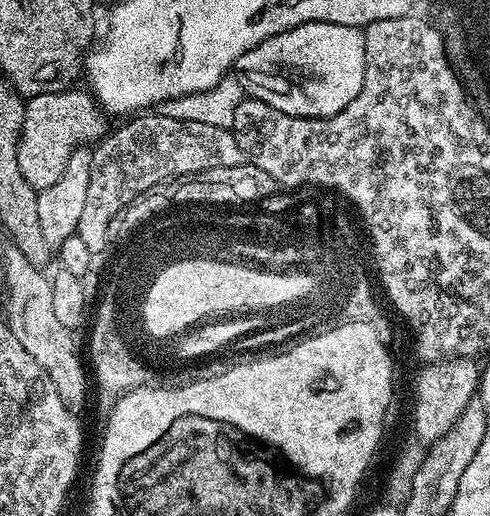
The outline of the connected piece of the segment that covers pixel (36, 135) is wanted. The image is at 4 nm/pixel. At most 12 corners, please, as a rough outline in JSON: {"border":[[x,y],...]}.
{"border":[[40,91],[23,106],[17,163],[53,187],[72,151],[102,141],[90,92]]}

